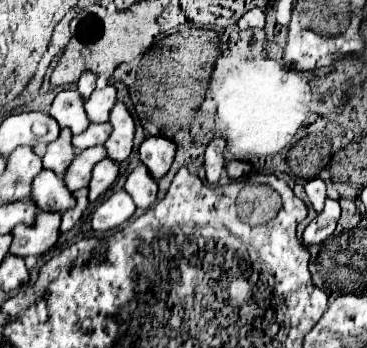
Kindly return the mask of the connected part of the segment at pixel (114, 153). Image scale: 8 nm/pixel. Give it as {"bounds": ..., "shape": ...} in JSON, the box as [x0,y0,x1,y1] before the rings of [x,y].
{"bounds":[105,102,135,162],"shape":[[[117,102],[111,112],[109,112],[109,124],[113,126],[113,132],[109,140],[105,142],[107,158],[113,162],[123,162],[131,154],[133,146],[133,136],[135,136],[135,122],[131,114],[127,112],[125,104]]]}

